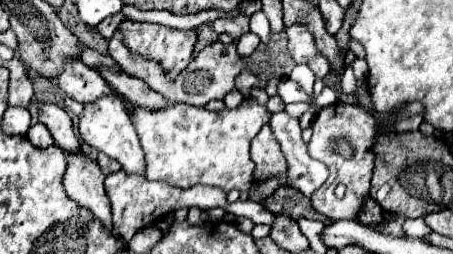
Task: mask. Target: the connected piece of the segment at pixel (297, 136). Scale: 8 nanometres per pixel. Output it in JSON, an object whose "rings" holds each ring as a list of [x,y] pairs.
{"rings":[[[285,110],[275,112],[271,116],[269,126],[273,128],[275,138],[279,140],[283,154],[287,158],[288,171],[287,182],[303,196],[311,198],[311,194],[319,188],[315,182],[327,180],[327,168],[325,164],[309,158],[307,144],[301,140],[301,126],[297,118],[289,116]]]}

